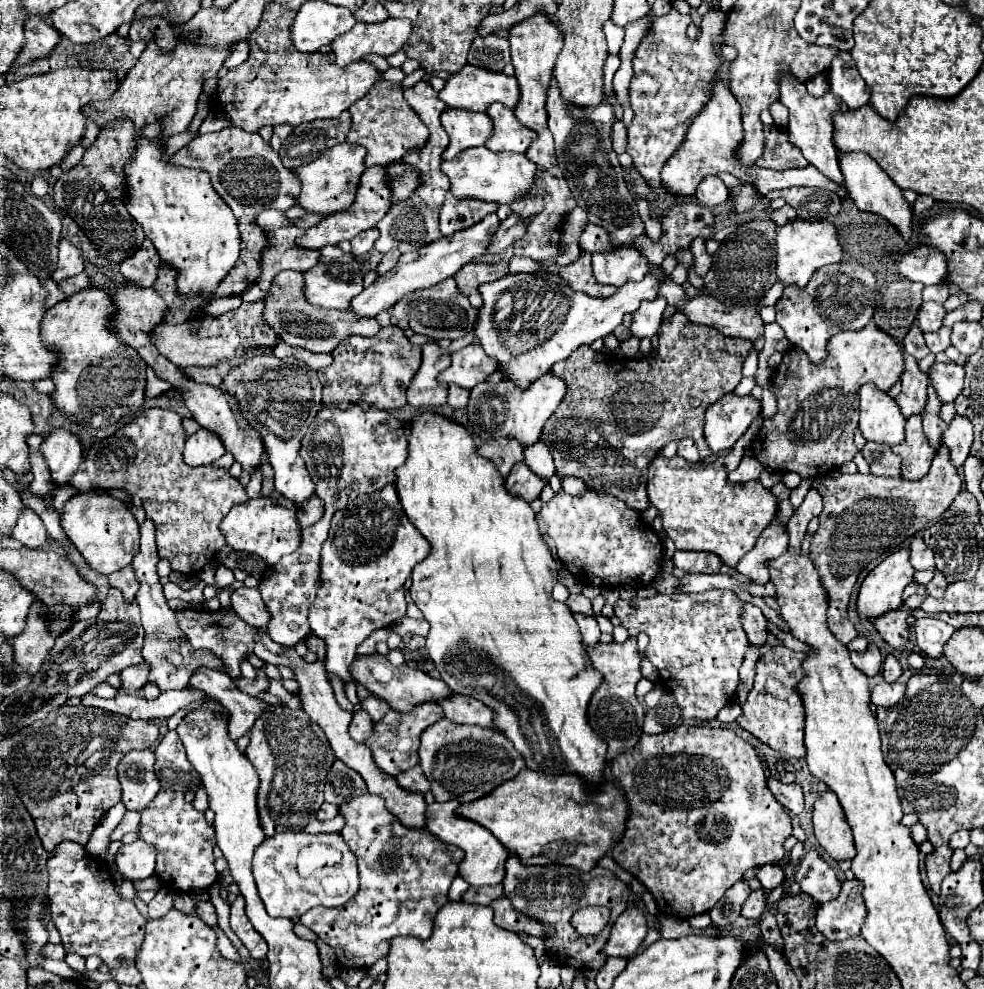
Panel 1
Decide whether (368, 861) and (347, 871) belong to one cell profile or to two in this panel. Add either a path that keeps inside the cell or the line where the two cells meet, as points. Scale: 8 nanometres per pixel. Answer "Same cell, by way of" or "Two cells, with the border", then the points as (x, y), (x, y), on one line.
Two cells, with the border (334, 909), (341, 908), (348, 904), (349, 901), (352, 901), (357, 896), (360, 885), (356, 857), (349, 845), (345, 843), (343, 836), (339, 833)

